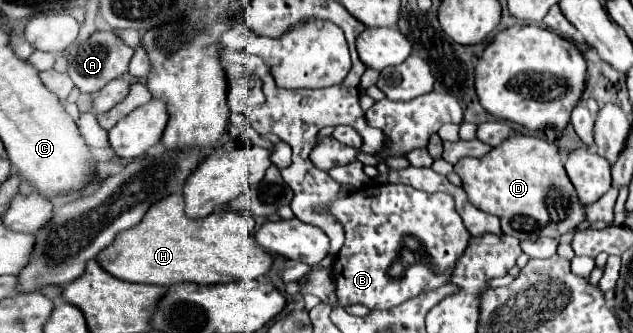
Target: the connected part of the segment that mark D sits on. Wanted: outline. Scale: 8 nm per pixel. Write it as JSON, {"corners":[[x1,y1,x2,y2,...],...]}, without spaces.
{"corners":[[513,134,499,146,491,148,481,158,471,158,471,156,461,158,455,164,455,172,463,182,463,190,467,192,469,202,479,210,497,216,501,220,501,230,505,230,505,234,513,238,519,240,533,240,543,236,561,238,565,232,573,232,575,226,585,220,585,208,581,206,577,192,565,174,557,146,543,138]]}

